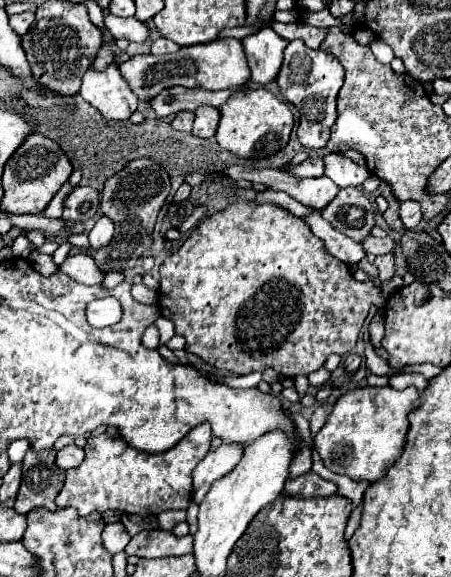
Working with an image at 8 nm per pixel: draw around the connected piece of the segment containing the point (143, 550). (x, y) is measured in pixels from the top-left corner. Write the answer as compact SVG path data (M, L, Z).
M146 529L130 539L126 555L138 557L164 557L164 555L188 555L192 553L192 535L176 537L174 533Z

